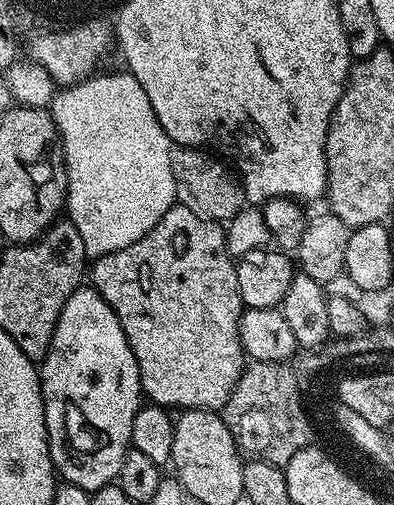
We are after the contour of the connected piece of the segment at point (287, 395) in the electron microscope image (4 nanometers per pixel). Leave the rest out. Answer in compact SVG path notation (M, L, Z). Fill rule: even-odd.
M252 362L240 374L239 382L220 415L238 450L283 468L291 460L292 452L310 438L310 428L305 420L307 409L302 401L304 396L298 388L297 371L289 363Z

